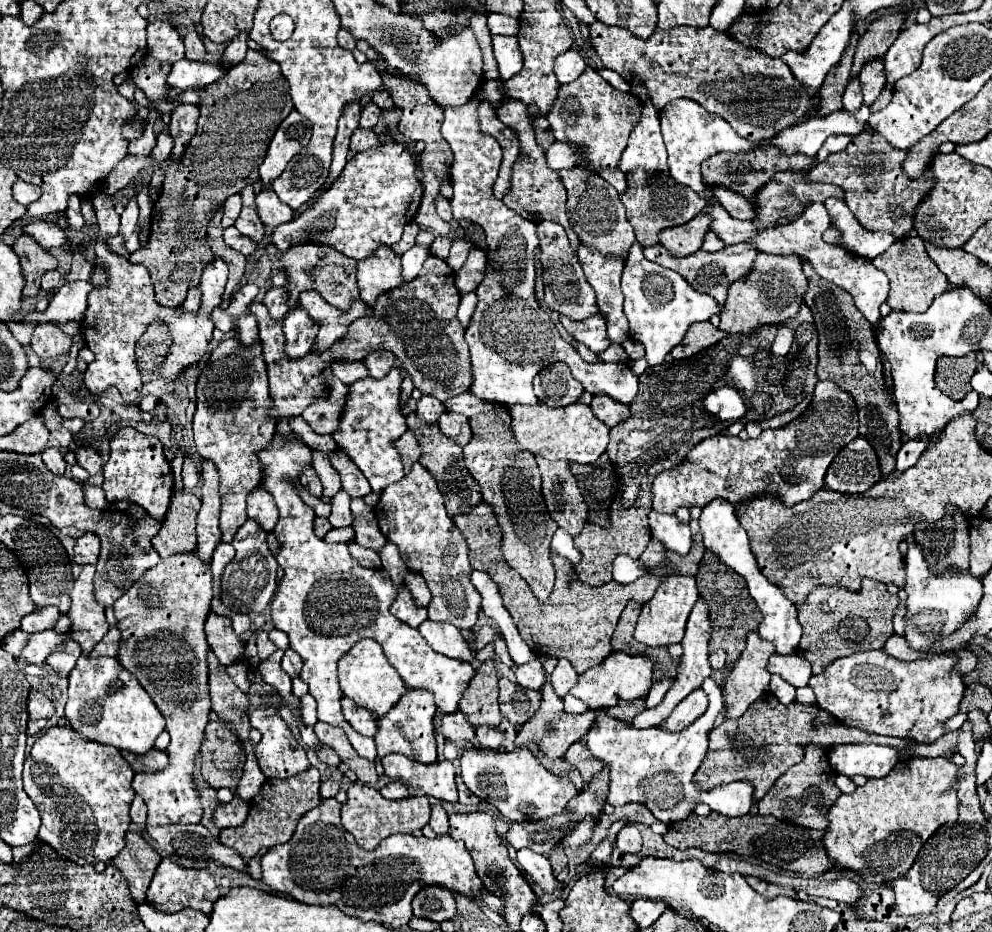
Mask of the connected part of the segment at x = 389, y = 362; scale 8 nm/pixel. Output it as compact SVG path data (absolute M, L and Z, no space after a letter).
M386 349L374 351L374 353L370 353L370 355L364 359L364 365L366 365L366 369L368 369L368 375L374 377L374 379L386 377L386 373L394 367L394 363L398 363L398 359L394 357L394 353L390 353L390 351L386 351Z

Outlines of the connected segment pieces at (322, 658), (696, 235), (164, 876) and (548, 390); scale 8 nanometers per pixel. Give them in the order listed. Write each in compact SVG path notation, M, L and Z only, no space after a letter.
M274 437L268 449L258 453L258 459L264 469L262 487L274 495L280 509L280 519L274 529L276 539L282 545L276 553L276 561L284 569L284 579L272 599L272 621L276 629L288 635L290 649L304 661L302 679L308 683L309 694L318 703L318 719L342 727L356 753L374 761L376 745L372 737L354 733L352 725L342 717L340 699L344 693L334 673L346 649L366 637L378 641L390 665L408 687L428 689L432 693L434 683L464 683L462 679L472 679L474 673L468 675L468 669L454 669L454 661L436 653L416 627L402 623L388 611L398 595L398 587L394 587L384 569L366 569L350 555L346 543L326 543L314 535L316 513L300 499L294 487L300 471L310 465L310 453L304 443Z
M700 213L692 221L680 225L680 227L664 229L660 233L660 243L672 255L686 257L686 255L692 255L694 251L698 251L702 247L704 235L708 231L710 231L710 215L708 213Z
M164 857L156 869L152 883L150 883L146 903L158 911L164 911L164 913L176 913L180 909L194 907L194 909L208 915L208 913L212 913L212 907L214 907L218 897L220 897L218 887L216 887L214 877L208 869L186 869L186 867L176 865L172 859Z
M552 363L534 377L534 393L548 407L566 407L582 395L582 385L572 377L566 363Z

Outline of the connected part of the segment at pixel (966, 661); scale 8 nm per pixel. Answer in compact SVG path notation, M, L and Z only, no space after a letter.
M968 649L966 651L960 651L956 671L962 673L962 675L968 675L968 673L974 671L974 667L976 667L976 655L972 651L968 651Z

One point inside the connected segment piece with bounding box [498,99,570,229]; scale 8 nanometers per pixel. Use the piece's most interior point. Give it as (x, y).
(537, 193)

